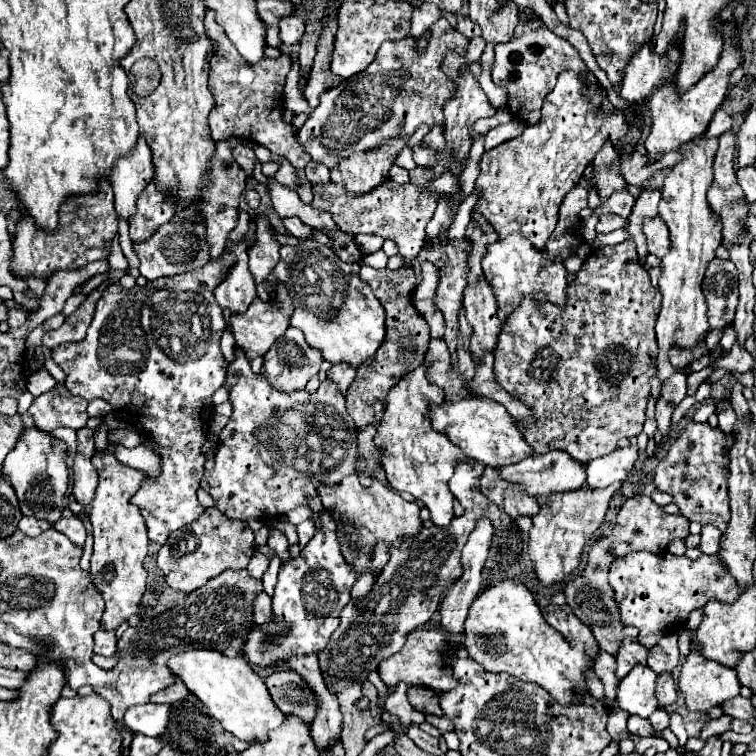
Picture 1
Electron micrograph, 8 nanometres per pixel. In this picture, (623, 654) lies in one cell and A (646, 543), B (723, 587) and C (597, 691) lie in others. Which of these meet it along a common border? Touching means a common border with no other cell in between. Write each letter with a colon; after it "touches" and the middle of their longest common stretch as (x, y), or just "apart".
A: touches (622, 641)
B: touches (642, 643)
C: apart

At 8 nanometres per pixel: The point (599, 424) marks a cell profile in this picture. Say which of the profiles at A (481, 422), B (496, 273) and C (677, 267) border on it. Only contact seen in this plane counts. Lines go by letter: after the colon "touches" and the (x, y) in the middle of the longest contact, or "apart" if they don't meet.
A: touches (525, 437)
B: touches (544, 301)
C: touches (655, 332)

